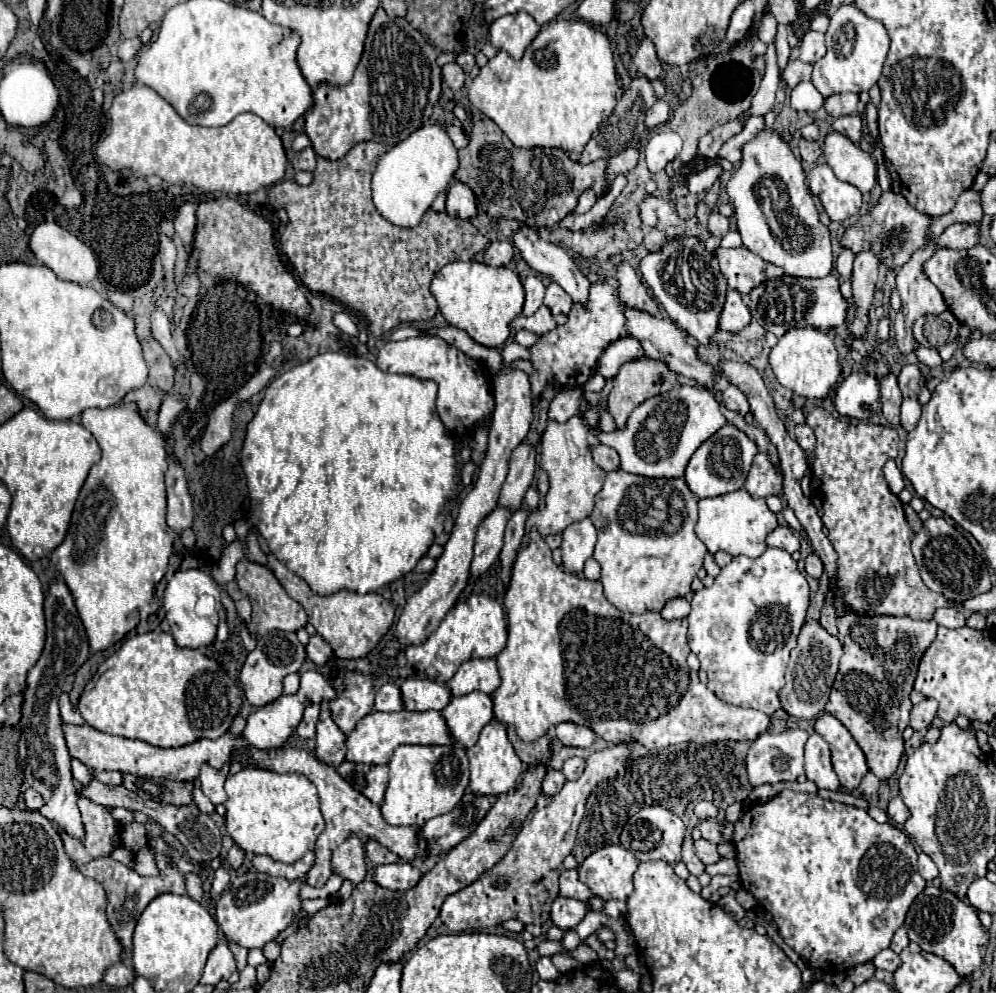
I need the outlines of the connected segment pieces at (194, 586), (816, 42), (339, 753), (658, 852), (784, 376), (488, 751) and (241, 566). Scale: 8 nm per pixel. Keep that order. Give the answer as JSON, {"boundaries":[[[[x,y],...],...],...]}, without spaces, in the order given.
{"boundaries":[[[[188,569],[188,571],[176,571],[174,577],[168,581],[164,591],[164,609],[166,619],[172,629],[172,637],[182,647],[200,649],[214,641],[216,627],[219,624],[220,589],[214,583],[210,575],[206,575],[200,569]]],[[[808,31],[799,43],[800,61],[814,65],[818,59],[824,57],[826,47],[824,47],[824,35],[816,31]]],[[[324,703],[320,707],[320,719],[316,725],[316,757],[332,767],[338,767],[346,759],[346,737],[330,717],[330,709]]],[[[652,805],[652,807],[644,807],[642,811],[638,811],[628,819],[628,823],[622,829],[620,841],[622,841],[622,847],[632,851],[638,861],[660,859],[674,865],[680,861],[680,845],[682,845],[684,833],[686,833],[686,827],[678,815],[674,815],[672,811],[660,805]]],[[[814,327],[790,329],[786,335],[782,335],[778,339],[778,345],[770,351],[770,365],[776,379],[786,389],[792,389],[800,397],[808,397],[808,399],[830,395],[840,375],[838,353],[836,353],[832,337]]],[[[496,719],[482,729],[478,743],[468,747],[466,753],[468,753],[468,759],[470,759],[470,789],[474,793],[482,793],[482,795],[508,793],[510,789],[514,789],[516,779],[524,771],[524,765],[522,765],[520,757],[516,755],[512,743],[508,739],[506,725],[496,721]]],[[[242,559],[238,565],[238,587],[248,593],[252,601],[252,623],[250,623],[250,635],[252,637],[262,637],[262,633],[270,629],[280,629],[280,631],[298,631],[308,623],[308,615],[300,603],[296,603],[280,585],[280,581],[274,577],[272,569],[248,559]]]]}

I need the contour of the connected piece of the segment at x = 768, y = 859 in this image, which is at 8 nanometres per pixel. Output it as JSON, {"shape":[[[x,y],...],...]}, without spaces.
{"shape":[[[780,791],[776,797],[768,799],[766,803],[758,803],[758,805],[750,807],[748,811],[744,811],[740,821],[734,823],[732,843],[734,843],[734,849],[736,849],[736,861],[738,861],[738,869],[740,869],[742,887],[748,893],[754,895],[754,899],[760,903],[762,909],[766,909],[766,911],[770,911],[774,915],[774,921],[778,925],[780,937],[798,955],[802,955],[806,961],[810,961],[810,967],[816,967],[822,973],[850,971],[850,969],[856,967],[856,963],[872,961],[882,949],[886,949],[890,945],[892,935],[904,923],[904,917],[906,917],[912,901],[926,887],[926,881],[918,873],[918,861],[916,861],[918,855],[914,851],[914,845],[910,843],[910,839],[900,829],[896,829],[890,823],[884,823],[884,825],[876,823],[864,809],[856,809],[856,807],[842,805],[842,803],[832,803],[832,801],[822,799],[820,795],[804,795],[804,793]]]}

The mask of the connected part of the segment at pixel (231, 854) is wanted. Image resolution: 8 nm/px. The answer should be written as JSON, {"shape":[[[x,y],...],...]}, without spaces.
{"shape":[[[232,845],[232,849],[228,851],[226,859],[230,861],[230,865],[232,865],[234,869],[240,869],[242,863],[244,863],[244,851],[242,851],[238,845]]]}

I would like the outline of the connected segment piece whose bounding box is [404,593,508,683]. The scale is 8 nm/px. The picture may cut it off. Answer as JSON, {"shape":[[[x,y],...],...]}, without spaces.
{"shape":[[[470,593],[458,605],[448,611],[448,615],[442,619],[438,629],[420,645],[406,645],[406,661],[418,669],[420,673],[436,679],[436,681],[450,681],[452,675],[458,671],[458,667],[468,659],[484,659],[484,657],[496,657],[506,647],[506,619],[502,605],[486,595],[486,593]]]}

